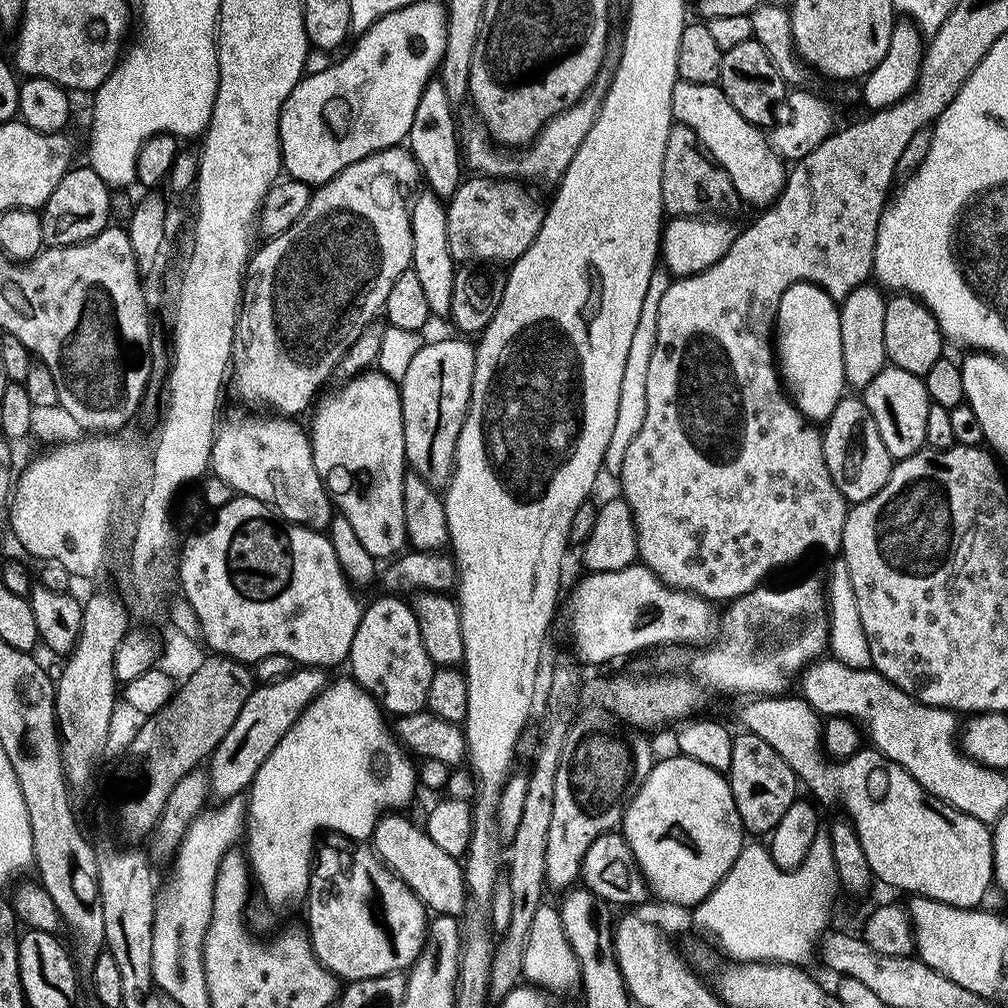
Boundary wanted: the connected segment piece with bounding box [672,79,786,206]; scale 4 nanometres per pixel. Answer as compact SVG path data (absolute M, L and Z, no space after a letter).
M677 79L672 95L672 119L677 124L690 126L690 130L698 134L700 147L726 170L735 195L752 204L768 206L784 189L785 161L772 148L769 137L765 133L763 136L757 125L746 122L746 118L730 106L719 83L695 84Z

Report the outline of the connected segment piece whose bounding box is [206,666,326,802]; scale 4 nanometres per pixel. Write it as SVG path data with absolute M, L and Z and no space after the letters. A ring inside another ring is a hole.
M300 666L286 678L275 680L273 684L253 687L246 706L238 713L238 718L226 730L226 738L218 742L206 764L210 792L217 801L228 800L232 795L245 791L258 774L262 762L270 758L274 746L282 742L286 730L294 726L296 719L310 706L310 702L326 687L325 673L311 666Z

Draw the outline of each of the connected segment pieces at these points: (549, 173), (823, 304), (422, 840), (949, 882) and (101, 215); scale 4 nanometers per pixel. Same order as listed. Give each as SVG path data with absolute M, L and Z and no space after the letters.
M601 70L597 74L595 82L588 87L588 93L565 112L560 112L553 120L546 122L535 140L519 154L513 154L511 151L497 146L483 127L475 126L476 128L470 129L469 132L465 131L462 136L462 160L467 171L481 176L523 178L528 182L533 182L532 180L559 181L566 166L570 166L570 158L574 158L578 146L582 146L582 138L586 138L586 134L590 134L590 126L594 126L594 118L600 112L600 104L604 101L605 94L608 93L611 81L612 72Z
M795 284L786 290L786 294L782 294L774 325L774 352L778 357L778 371L783 383L804 419L809 422L828 420L836 403L845 395L846 385L842 366L840 310L837 301L825 288L819 288L816 284Z
M384 814L376 821L370 837L370 847L380 861L424 903L425 908L441 916L461 915L464 903L469 903L468 886L464 882L464 869L455 856L446 854L434 838L430 838L423 827L420 828L404 814Z
M793 694L783 695L757 695L755 698L745 699L744 705L740 708L740 728L746 732L754 733L758 738L762 738L762 742L766 742L778 753L786 762L786 766L790 766L790 770L796 775L797 781L801 785L804 784L821 800L824 804L832 804L836 799L840 799L840 804L845 808L847 819L856 827L858 842L861 843L862 850L865 851L866 860L869 862L870 870L873 877L877 881L880 880L884 884L889 884L892 888L901 888L907 894L919 894L926 896L930 900L939 900L942 904L949 904L955 908L976 908L984 900L984 895L991 889L994 884L994 873L992 871L992 834L989 825L983 824L978 818L974 818L970 814L966 814L962 810L958 810L954 806L950 806L946 802L942 802L937 796L932 796L911 774L902 766L898 766L890 758L886 758L881 752L875 750L861 750L851 756L848 760L833 762L824 755L822 745L820 743L820 733L822 731L822 717L820 713L810 707L799 695Z
M90 166L76 167L69 167L58 186L54 186L54 194L50 194L44 207L39 209L42 238L47 247L61 248L81 244L97 236L103 228L109 227L108 215L112 212L111 194L113 195L110 185L98 178L98 174Z

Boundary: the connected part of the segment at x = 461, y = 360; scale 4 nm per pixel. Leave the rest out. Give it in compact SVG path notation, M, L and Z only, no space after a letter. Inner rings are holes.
M467 339L436 340L425 342L414 354L410 367L400 381L398 387L401 398L402 422L405 434L405 458L407 467L415 475L420 476L437 490L443 489L452 479L452 467L456 464L456 447L458 434L464 425L468 413L468 403L472 397L472 379L474 378L474 362L476 361L475 347Z

